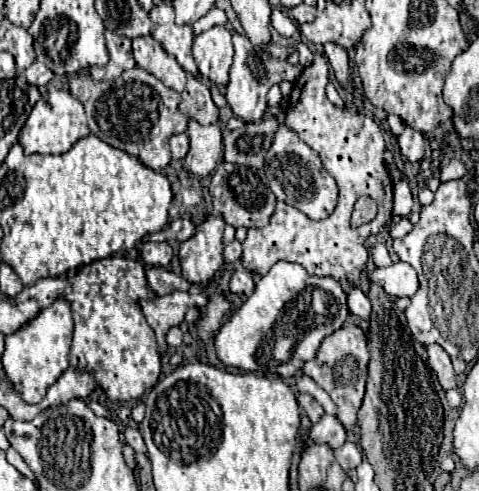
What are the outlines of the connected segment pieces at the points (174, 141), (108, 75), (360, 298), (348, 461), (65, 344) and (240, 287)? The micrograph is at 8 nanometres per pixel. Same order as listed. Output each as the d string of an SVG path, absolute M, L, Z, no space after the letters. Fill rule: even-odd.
M179 133L179 135L171 137L169 145L171 145L171 155L173 155L173 159L175 159L175 161L177 161L177 159L183 159L183 157L187 155L187 151L189 151L189 137L187 137L187 133Z
M105 31L105 41L109 49L109 63L105 67L93 67L91 77L95 81L109 81L119 77L123 71L135 67L135 59L131 53L131 41L127 37L119 37L113 31Z
M355 287L353 291L351 291L351 295L349 295L349 311L355 315L355 317L359 317L359 319L369 319L369 315L371 315L371 303L369 303L369 299L367 299L367 295L359 289L359 287Z
M347 441L343 447L339 447L339 449L335 451L335 459L337 459L337 463L343 467L343 471L349 473L349 471L353 471L353 469L361 463L363 453L361 453L361 449L359 449L355 443Z
M63 299L43 309L33 321L23 325L17 333L5 337L5 353L1 357L1 363L9 383L17 393L21 393L23 401L39 403L45 397L49 385L53 385L69 367L71 337L73 337L71 307Z
M237 269L231 277L231 293L247 297L247 295L253 293L253 289L255 289L253 275L247 269Z

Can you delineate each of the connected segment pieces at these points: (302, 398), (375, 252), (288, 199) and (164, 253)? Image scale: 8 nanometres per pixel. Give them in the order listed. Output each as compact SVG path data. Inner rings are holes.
M301 393L301 395L297 397L297 403L299 403L299 407L303 407L305 415L311 419L311 423L313 423L313 425L323 417L323 407L321 407L321 405L311 397L311 395Z
M377 243L373 249L371 249L371 257L373 257L373 263L377 267L389 267L391 265L391 257L387 253L387 247L383 243Z
M281 125L275 133L273 145L265 157L265 177L271 191L279 201L297 207L307 217L319 221L325 219L337 205L337 183L325 171L319 153L315 153L307 143L303 143L287 125Z
M147 241L141 247L141 259L149 267L167 267L169 261L171 261L171 257L173 257L173 249L165 241L163 243Z

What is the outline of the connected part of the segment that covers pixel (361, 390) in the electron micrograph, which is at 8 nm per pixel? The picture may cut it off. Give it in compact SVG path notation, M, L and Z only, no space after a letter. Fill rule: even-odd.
M343 325L339 331L329 335L313 361L307 361L303 373L309 375L319 387L323 387L333 403L337 405L337 419L345 429L353 429L357 423L357 411L361 407L361 399L365 395L365 379L367 379L367 337L357 325Z

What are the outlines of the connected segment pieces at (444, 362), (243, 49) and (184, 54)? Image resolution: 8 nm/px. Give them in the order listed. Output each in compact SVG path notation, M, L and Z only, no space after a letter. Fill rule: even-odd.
M429 345L427 351L429 351L429 365L437 373L441 387L445 391L457 387L455 371L453 371L453 365L451 365L451 357L447 357L445 349L441 345Z
M233 33L233 47L235 47L235 57L233 57L233 65L229 71L229 83L227 83L227 93L225 99L229 103L229 107L233 109L233 115L237 119L241 119L243 123L249 121L259 121L263 119L265 111L267 111L267 103L265 103L265 95L271 89L271 85L285 81L285 79L295 79L293 75L301 73L301 65L289 65L287 61L281 61L261 49L257 49L245 35Z
M165 1L161 5L157 5L149 15L155 25L153 39L161 43L161 47L165 49L167 55L171 55L179 61L179 65L185 69L185 73L199 77L197 65L191 55L191 43L193 43L191 25L179 27L175 23L175 13L173 13L171 3L165 3Z

